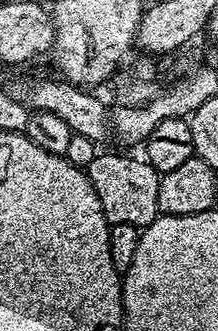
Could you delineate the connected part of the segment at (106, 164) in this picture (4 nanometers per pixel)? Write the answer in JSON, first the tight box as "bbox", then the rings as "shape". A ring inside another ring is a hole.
{"bbox":[86,153,161,229],"shape":[[[97,153],[86,169],[88,180],[94,185],[94,193],[98,193],[98,201],[102,201],[104,216],[108,218],[109,224],[121,223],[143,229],[149,227],[160,214],[158,185],[161,172],[155,171],[148,164],[147,158],[139,158],[135,159],[132,155]]]}

